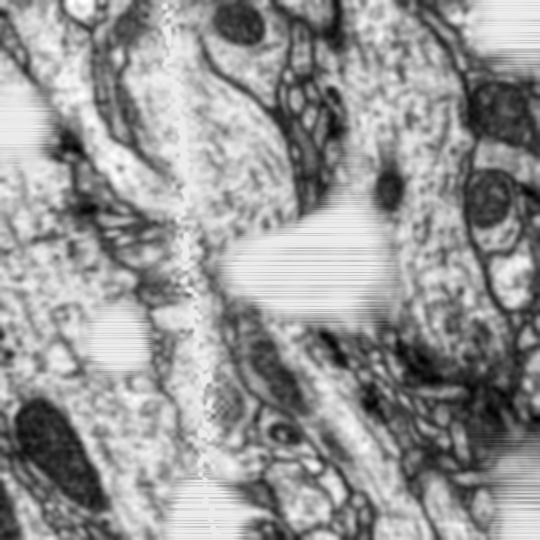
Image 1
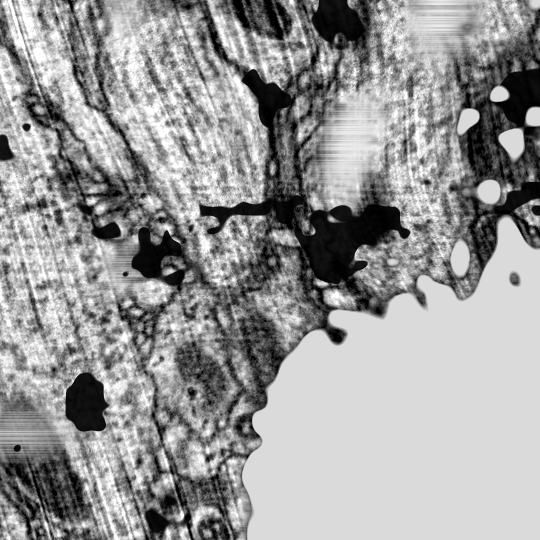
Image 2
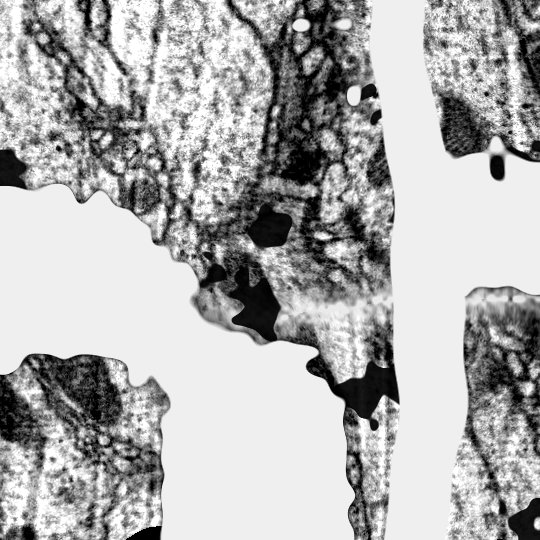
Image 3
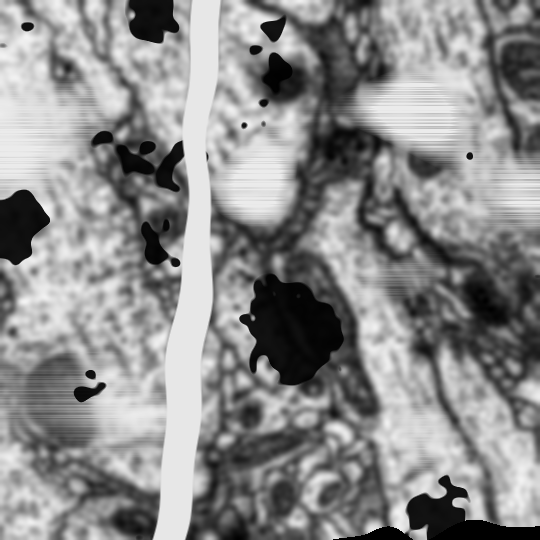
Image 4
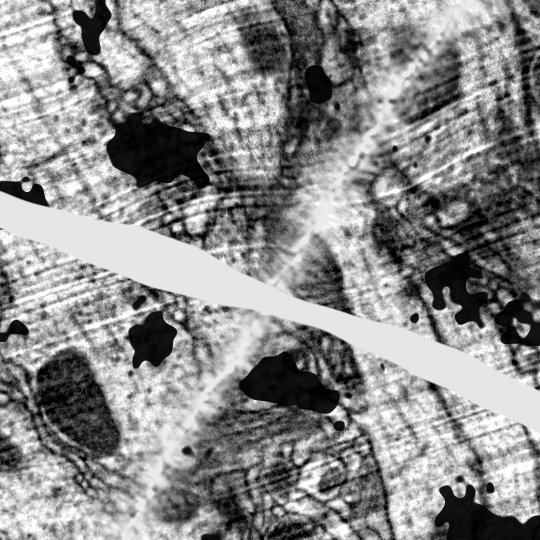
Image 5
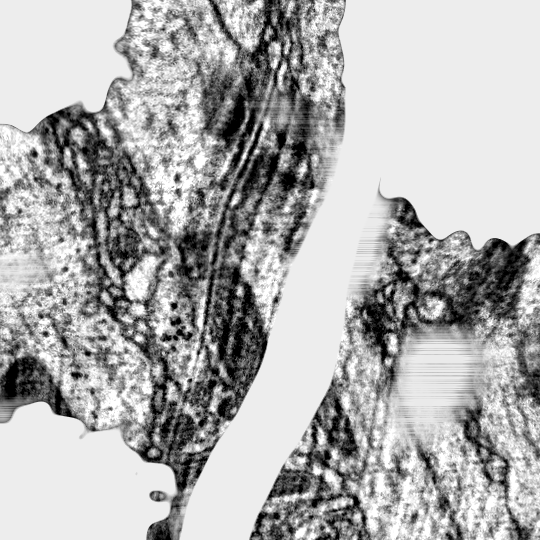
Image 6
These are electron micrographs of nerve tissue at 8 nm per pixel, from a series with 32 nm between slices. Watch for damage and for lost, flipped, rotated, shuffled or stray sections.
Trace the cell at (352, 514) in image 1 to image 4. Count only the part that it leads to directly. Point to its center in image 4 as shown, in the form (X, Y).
(355, 472)

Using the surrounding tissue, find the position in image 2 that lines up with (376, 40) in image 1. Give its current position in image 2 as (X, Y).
(397, 53)

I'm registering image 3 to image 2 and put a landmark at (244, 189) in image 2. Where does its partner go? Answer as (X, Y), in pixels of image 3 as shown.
(241, 131)

